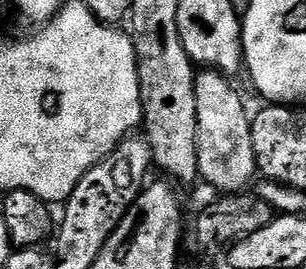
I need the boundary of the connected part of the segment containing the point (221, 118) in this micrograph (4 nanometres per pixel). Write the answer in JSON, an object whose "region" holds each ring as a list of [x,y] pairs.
{"region":[[[201,70],[197,72],[195,86],[199,176],[221,194],[237,194],[248,189],[245,187],[252,185],[253,176],[258,175],[251,112],[245,109],[244,98],[229,80],[232,79],[226,73]]]}

